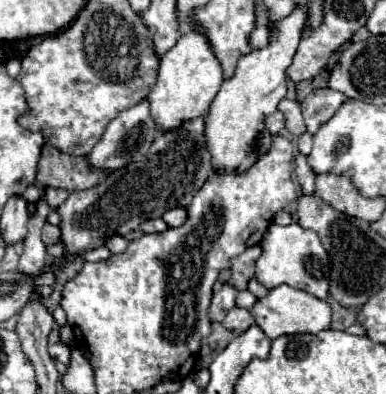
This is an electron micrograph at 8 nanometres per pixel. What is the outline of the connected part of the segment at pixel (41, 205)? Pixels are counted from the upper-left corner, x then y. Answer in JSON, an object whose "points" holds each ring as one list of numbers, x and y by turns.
{"points":[[38,200,36,212,28,224,28,236,24,240,24,254,20,256,20,264,18,264,20,274,38,276,48,264,46,246,40,238,40,232,42,232,42,226,46,224,48,214,50,214,50,206,44,200]]}

